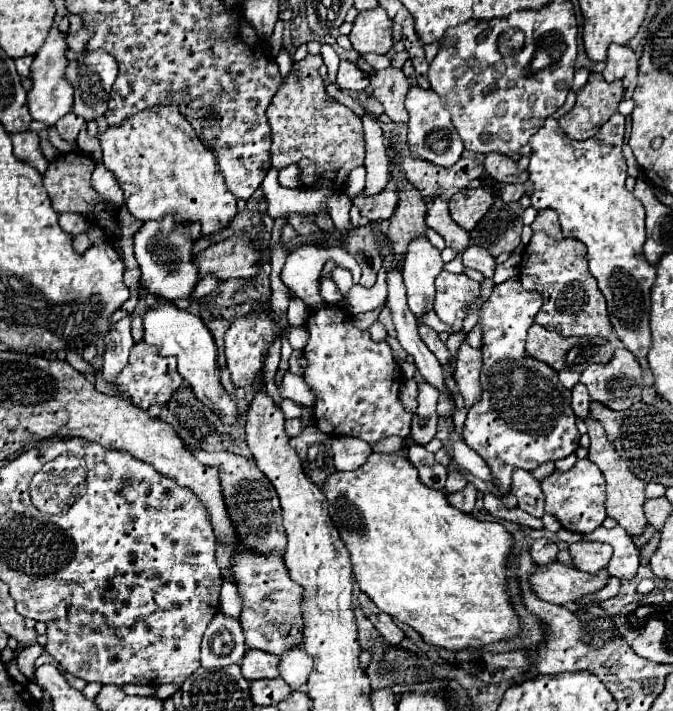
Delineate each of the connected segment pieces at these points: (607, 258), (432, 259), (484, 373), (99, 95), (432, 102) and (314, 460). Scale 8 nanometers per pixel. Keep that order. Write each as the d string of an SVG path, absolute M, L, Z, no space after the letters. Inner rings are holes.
M621 113L611 115L611 119L597 131L597 137L587 141L569 139L555 119L547 119L541 131L537 131L529 145L533 149L529 163L529 181L535 185L535 193L531 197L531 205L535 209L555 209L559 213L559 221L565 237L575 237L587 245L589 271L597 279L601 293L607 299L607 311L611 325L617 337L623 341L625 349L629 349L637 359L645 359L651 347L651 327L649 327L649 311L651 311L651 287L657 283L657 265L651 265L643 255L645 243L645 209L641 201L625 189L627 165L621 153L623 147L623 131L625 117Z
M425 237L415 239L403 259L403 279L407 287L409 309L415 317L423 317L427 311L433 311L433 283L441 271L441 253Z
M513 277L501 285L495 285L489 301L481 311L479 325L483 329L483 367L481 367L481 401L473 405L465 421L465 443L475 449L491 469L491 477L503 495L511 493L511 475L515 469L533 471L545 461L565 459L579 447L579 431L571 409L571 391L565 389L547 363L529 357L525 351L527 329L533 325L537 311L543 305L543 297L537 291L525 291L519 277Z
M85 51L83 61L69 61L65 79L75 89L73 111L87 121L103 115L115 77L117 61L107 51Z
M411 87L407 93L407 99L405 99L405 107L409 113L409 123L407 123L409 125L409 137L407 137L409 149L413 149L413 153L419 159L431 161L437 167L451 167L453 163L457 163L457 159L461 159L461 153L463 153L463 143L461 143L461 139L459 139L459 135L451 123L449 111L445 111L441 99L431 89L425 91L421 87ZM443 135L449 139L449 145L443 153L437 153L431 149L431 143L433 143L433 139L439 139Z
M309 425L301 431L301 435L291 439L291 447L303 461L303 469L307 477L317 483L319 487L335 471L333 465L333 451L331 451L331 435L317 431L315 425Z

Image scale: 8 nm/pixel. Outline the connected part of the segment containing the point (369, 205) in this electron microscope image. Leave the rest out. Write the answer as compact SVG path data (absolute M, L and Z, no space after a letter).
M385 189L381 191L381 195L373 197L365 197L361 193L359 197L353 199L353 203L359 207L361 217L365 217L367 221L389 221L397 209L399 197L393 189Z

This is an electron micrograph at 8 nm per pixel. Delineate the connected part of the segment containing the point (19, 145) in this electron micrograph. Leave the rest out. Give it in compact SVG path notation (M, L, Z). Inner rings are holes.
M25 131L25 133L13 133L13 151L19 159L31 163L41 175L47 171L47 161L39 149L39 135L35 131Z

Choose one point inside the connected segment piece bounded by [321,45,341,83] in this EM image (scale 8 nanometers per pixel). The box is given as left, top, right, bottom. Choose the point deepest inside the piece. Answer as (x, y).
(330, 58)

